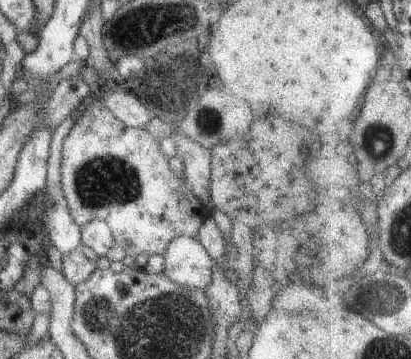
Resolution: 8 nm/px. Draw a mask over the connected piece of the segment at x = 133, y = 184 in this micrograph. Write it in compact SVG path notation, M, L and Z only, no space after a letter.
M93 100L85 114L75 121L69 136L62 146L63 192L69 202L71 218L79 228L100 220L111 228L113 238L127 255L163 255L169 242L178 236L198 238L199 228L208 215L208 210L193 194L184 180L181 180L169 165L169 159L161 150L160 141L146 129L133 128L123 124L111 114L99 100Z

